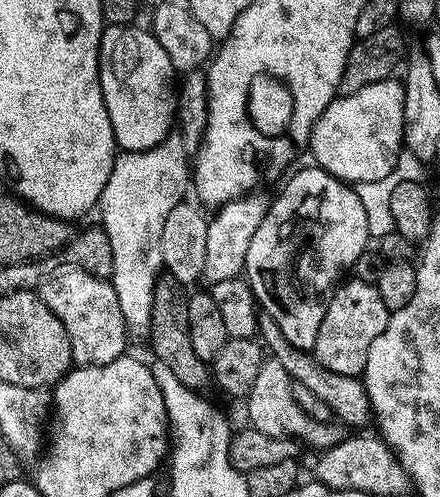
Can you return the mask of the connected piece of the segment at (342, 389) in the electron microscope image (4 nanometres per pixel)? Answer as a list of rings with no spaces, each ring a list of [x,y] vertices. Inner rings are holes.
[[[261,315],[256,332],[272,360],[284,367],[285,373],[290,375],[292,382],[299,382],[306,386],[317,399],[329,407],[338,422],[348,428],[355,427],[351,429],[363,429],[366,428],[363,426],[372,422],[371,404],[360,378],[340,375],[335,371],[329,371],[328,368],[322,368],[319,361],[308,350],[305,352],[294,347],[291,343],[292,338],[281,331],[281,327],[277,326],[277,321],[272,317]]]

